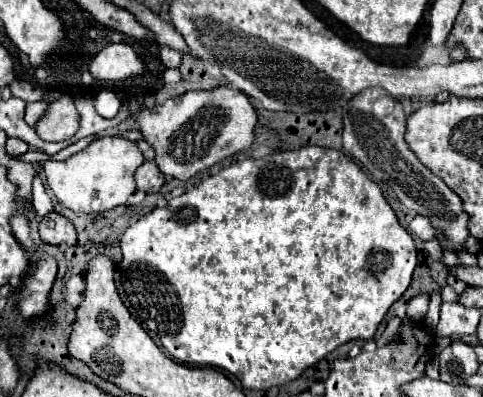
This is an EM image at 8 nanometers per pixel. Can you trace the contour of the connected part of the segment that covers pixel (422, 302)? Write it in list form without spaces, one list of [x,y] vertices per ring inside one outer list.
[[[417,294],[407,302],[407,316],[421,318],[423,314],[427,314],[427,306],[429,306],[429,294]]]

